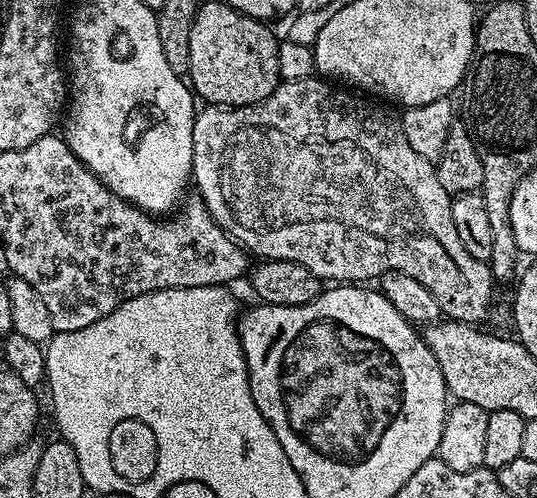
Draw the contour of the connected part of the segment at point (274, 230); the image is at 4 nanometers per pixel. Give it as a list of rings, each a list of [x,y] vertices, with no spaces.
[[[312,76],[305,80],[280,81],[279,87],[273,93],[252,106],[204,105],[196,113],[193,124],[191,176],[193,186],[199,189],[196,190],[197,197],[205,204],[209,216],[213,216],[213,220],[226,234],[252,255],[260,254],[258,256],[260,259],[296,262],[309,268],[309,272],[313,272],[315,278],[327,284],[367,284],[370,283],[370,278],[378,280],[390,270],[405,272],[413,276],[413,280],[421,280],[421,284],[425,284],[425,288],[433,292],[440,315],[446,316],[452,322],[482,323],[482,318],[486,316],[487,309],[491,306],[493,279],[490,265],[469,256],[469,252],[465,252],[465,244],[457,240],[457,228],[453,228],[451,211],[452,195],[447,194],[445,188],[441,188],[441,180],[437,180],[435,175],[435,162],[425,156],[417,156],[417,152],[413,152],[409,140],[405,140],[403,123],[396,115],[394,118],[393,115],[386,114],[381,107],[374,106],[379,104],[366,100],[371,101],[358,93],[336,88],[322,77]]]

